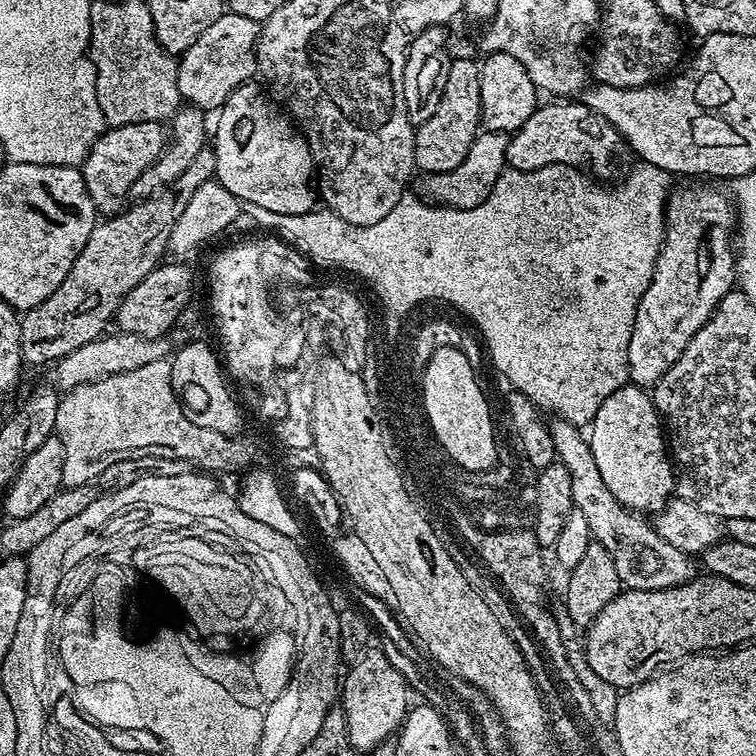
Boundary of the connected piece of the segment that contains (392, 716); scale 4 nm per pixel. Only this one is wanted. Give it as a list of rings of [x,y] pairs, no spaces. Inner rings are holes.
[[[365,651],[351,666],[353,668],[349,672],[347,669],[342,680],[342,707],[350,742],[356,747],[357,753],[366,754],[371,748],[379,746],[383,740],[389,739],[404,723],[404,718],[410,711],[410,703],[408,704],[410,687],[400,671],[391,664],[387,651]]]

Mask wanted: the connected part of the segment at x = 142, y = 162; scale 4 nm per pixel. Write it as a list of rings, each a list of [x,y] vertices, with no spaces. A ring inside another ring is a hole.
[[[160,122],[105,127],[98,139],[92,143],[82,165],[86,190],[101,217],[115,216],[125,207],[125,197],[128,196],[130,186],[138,178],[138,174],[142,174],[142,170],[150,167],[164,152],[165,143],[166,128]]]

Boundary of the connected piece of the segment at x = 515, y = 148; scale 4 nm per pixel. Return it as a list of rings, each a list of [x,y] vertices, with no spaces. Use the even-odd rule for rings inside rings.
[[[583,102],[552,103],[556,104],[541,103],[534,110],[534,114],[530,114],[526,122],[522,122],[520,129],[509,135],[506,146],[508,168],[525,172],[551,164],[565,164],[571,168],[587,170],[593,177],[604,182],[615,181],[629,171],[634,153],[624,141],[624,136],[618,134],[618,130],[614,130],[614,126],[610,126],[610,122],[602,118],[602,114],[598,114]]]

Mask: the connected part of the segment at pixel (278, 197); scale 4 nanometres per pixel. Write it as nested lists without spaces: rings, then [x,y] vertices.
[[[256,82],[241,84],[230,94],[223,108],[219,109],[217,116],[220,117],[216,120],[216,144],[214,143],[215,179],[244,204],[263,206],[266,210],[274,210],[274,214],[311,212],[317,207],[318,196],[314,191],[314,165],[308,142],[299,127],[277,107],[273,97],[259,83],[257,84]]]

